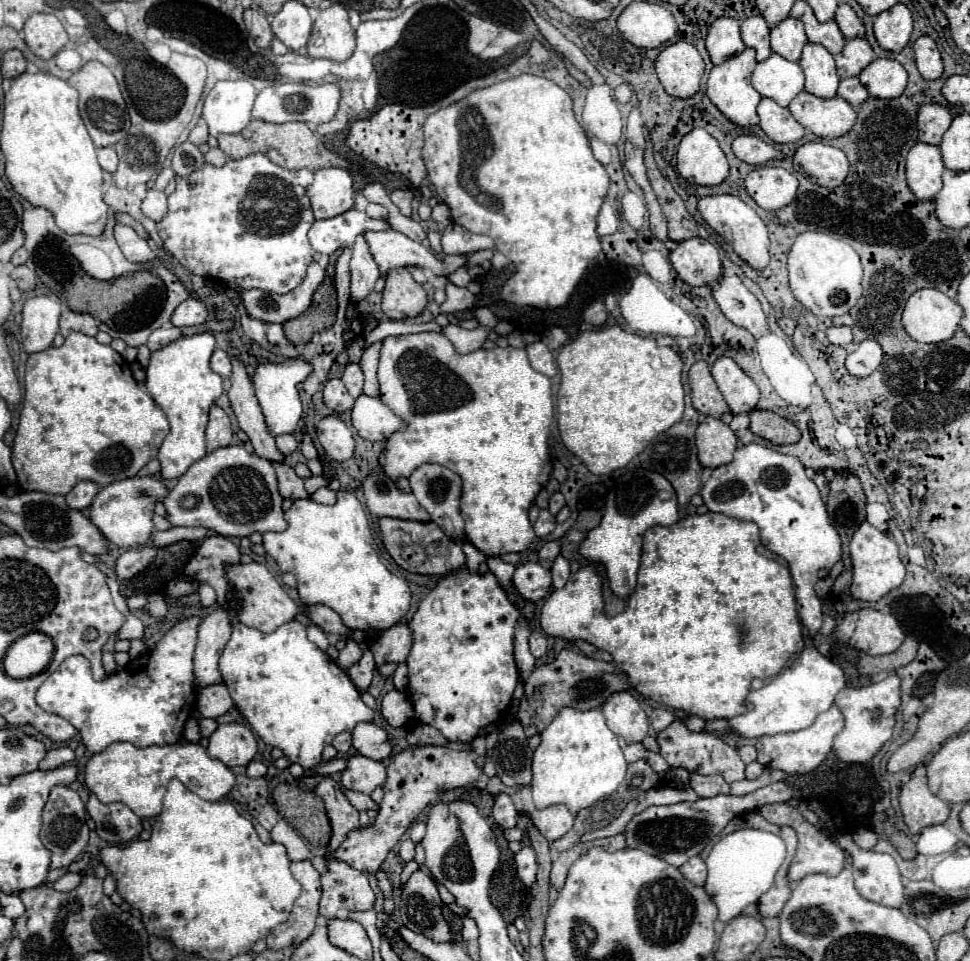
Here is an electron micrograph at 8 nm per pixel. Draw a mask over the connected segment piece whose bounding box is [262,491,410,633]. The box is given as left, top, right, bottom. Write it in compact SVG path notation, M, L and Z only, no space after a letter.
M338 491L336 505L320 505L312 499L296 499L294 505L286 511L286 521L288 521L286 531L266 533L262 543L266 553L274 557L274 561L282 571L292 571L296 575L298 595L302 603L328 605L342 617L342 623L348 629L360 629L368 633L382 633L406 615L410 607L410 587L404 579L392 575L382 565L378 553L372 547L372 533L368 527L366 513L354 493Z

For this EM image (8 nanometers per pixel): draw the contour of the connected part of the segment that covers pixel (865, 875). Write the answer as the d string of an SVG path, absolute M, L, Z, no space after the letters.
M836 835L836 841L852 857L858 893L874 903L900 907L904 901L904 887L896 861L886 853L860 849L850 835Z

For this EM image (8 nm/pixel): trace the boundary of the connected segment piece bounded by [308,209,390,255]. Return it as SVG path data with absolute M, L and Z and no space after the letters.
M350 209L338 217L314 221L314 225L308 231L308 239L314 251L332 255L338 249L350 247L354 239L364 231L388 230L390 225L387 221L378 221L368 217L362 211Z

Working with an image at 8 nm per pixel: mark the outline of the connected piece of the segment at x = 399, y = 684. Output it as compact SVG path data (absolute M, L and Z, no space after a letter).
M400 663L400 665L396 667L396 671L394 671L394 685L396 685L396 689L398 689L398 691L404 691L404 689L406 689L406 685L408 685L406 665L404 665L404 663Z

